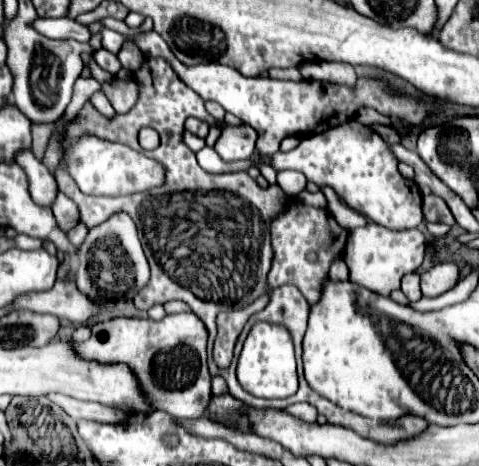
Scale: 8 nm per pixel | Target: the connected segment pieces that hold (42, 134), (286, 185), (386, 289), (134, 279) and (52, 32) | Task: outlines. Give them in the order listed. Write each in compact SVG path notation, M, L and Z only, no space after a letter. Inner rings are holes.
M53 124L33 126L33 152L35 152L35 156L37 156L39 160L43 158L47 140L49 140L49 136L51 136L51 130L53 130Z
M281 170L277 172L277 184L283 188L285 194L297 194L305 190L307 178L297 170Z
M367 224L365 228L355 228L349 232L347 250L343 260L349 266L349 280L363 288L371 288L371 292L389 296L389 292L399 288L399 282L405 274L415 272L425 254L425 238L419 230L409 232L391 232L377 224Z
M117 212L103 224L89 228L87 238L81 242L81 246L77 246L79 258L79 268L75 272L77 288L85 296L89 296L91 302L99 304L105 310L117 304L121 298L127 302L133 300L133 296L139 292L139 286L145 286L149 280L149 264L145 258L139 258L137 254L143 254L143 250L137 238L135 222L125 212ZM123 248L127 252L123 252Z
M37 18L33 26L47 38L73 38L77 42L89 42L91 38L87 26L81 26L71 18Z

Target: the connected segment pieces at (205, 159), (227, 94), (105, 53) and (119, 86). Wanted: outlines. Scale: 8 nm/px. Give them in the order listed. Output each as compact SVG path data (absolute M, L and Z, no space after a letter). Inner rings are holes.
M205 146L205 148L201 148L201 150L197 152L197 162L203 164L205 170L209 170L209 172L237 172L237 170L247 170L247 168L253 164L255 158L257 158L257 154L253 154L249 162L225 164L225 162L213 152L213 148L209 148L209 146Z
M153 30L135 36L133 42L139 46L139 50L147 58L167 60L171 68L177 72L177 76L187 86L191 86L203 100L213 100L221 104L225 112L231 112L237 118L241 118L245 124L253 126L259 134L257 150L267 156L275 154L279 150L281 140L291 134L303 134L303 132L317 134L323 128L347 122L349 118L355 116L359 106L371 106L379 110L381 114L399 116L411 124L419 124L427 116L427 110L429 110L425 104L417 100L391 94L385 82L371 80L371 78L359 78L355 84L355 90L349 90L347 86L339 86L339 84L317 82L317 80L285 82L285 80L273 80L273 78L261 78L261 76L247 78L239 70L231 66L223 66L223 64L197 64L197 66L183 64L171 52L171 48L163 42L163 38Z
M99 48L97 52L93 52L93 58L95 58L95 62L97 62L101 68L105 68L105 70L111 72L111 74L117 74L117 72L121 70L121 64L119 64L117 56L111 54L111 52L104 48Z
M117 80L115 84L101 86L117 114L127 114L139 100L139 84L135 80Z

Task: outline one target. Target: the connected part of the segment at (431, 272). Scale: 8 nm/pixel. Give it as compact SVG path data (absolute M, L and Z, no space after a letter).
M441 262L421 274L423 296L439 296L455 286L459 268L453 262Z

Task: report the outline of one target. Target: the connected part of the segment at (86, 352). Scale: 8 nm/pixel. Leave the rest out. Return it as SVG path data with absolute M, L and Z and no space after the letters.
M171 314L159 322L139 320L139 318L111 318L91 326L91 338L85 342L75 342L73 350L81 360L99 362L99 364L127 364L135 378L139 380L141 392L147 400L147 406L153 410L169 412L175 418L199 420L209 418L207 404L211 402L211 376L207 370L207 330L201 320L193 314Z

